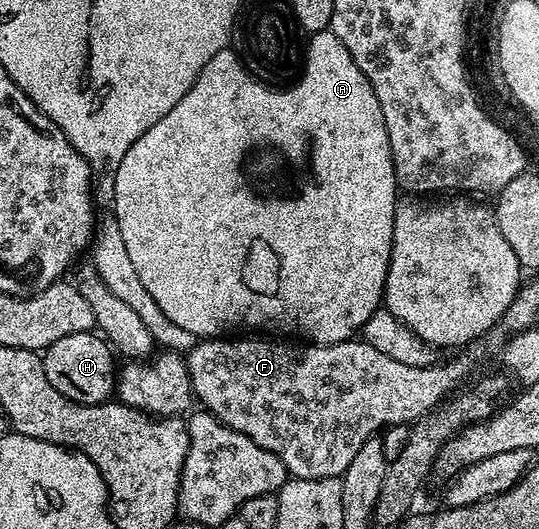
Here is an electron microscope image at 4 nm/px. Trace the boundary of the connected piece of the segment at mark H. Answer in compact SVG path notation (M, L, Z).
M94 331L84 333L68 333L68 337L60 337L52 346L47 347L42 355L44 373L48 373L48 381L77 403L105 403L116 391L115 352L109 342L101 334Z

